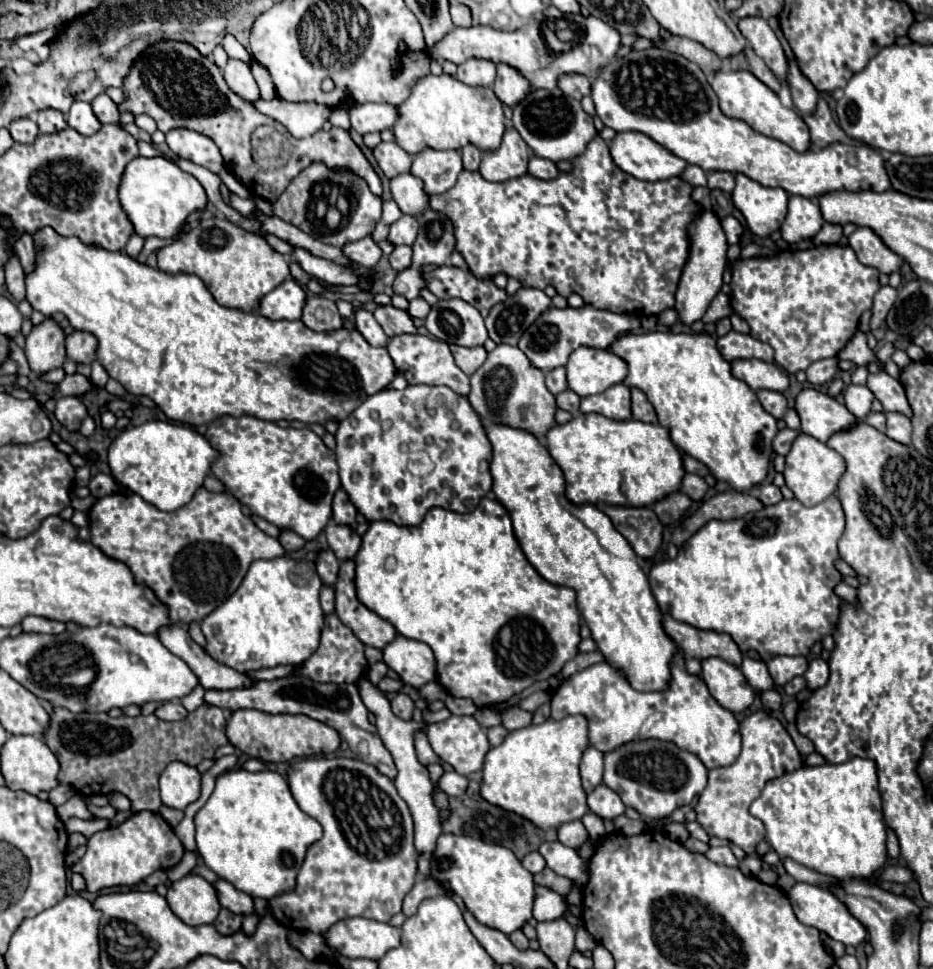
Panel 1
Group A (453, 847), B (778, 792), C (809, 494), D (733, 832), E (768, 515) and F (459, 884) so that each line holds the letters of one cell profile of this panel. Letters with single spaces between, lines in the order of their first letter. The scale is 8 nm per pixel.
A F
B
C
D
E

